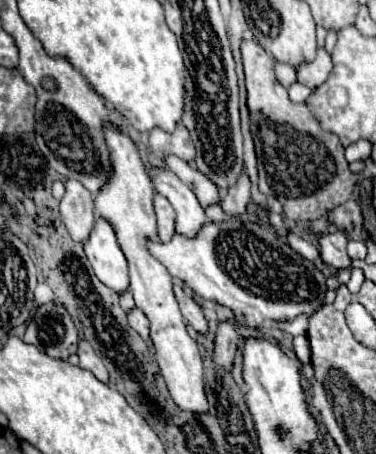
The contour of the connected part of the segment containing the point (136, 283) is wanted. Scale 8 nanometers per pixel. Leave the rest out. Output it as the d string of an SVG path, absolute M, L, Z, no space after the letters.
M106 124L104 138L110 150L112 172L106 184L102 186L102 190L98 190L94 196L94 214L96 218L104 218L112 224L118 246L122 248L128 260L130 292L136 300L136 306L150 320L150 338L156 348L156 360L166 380L166 386L170 390L170 396L174 398L180 410L186 410L192 414L208 414L210 404L204 394L202 358L198 352L198 344L186 332L186 322L180 314L178 302L172 292L172 276L146 248L146 238L156 238L156 214L152 208L152 196L154 196L152 182L144 170L138 146L130 138L130 134L122 132L116 126Z

